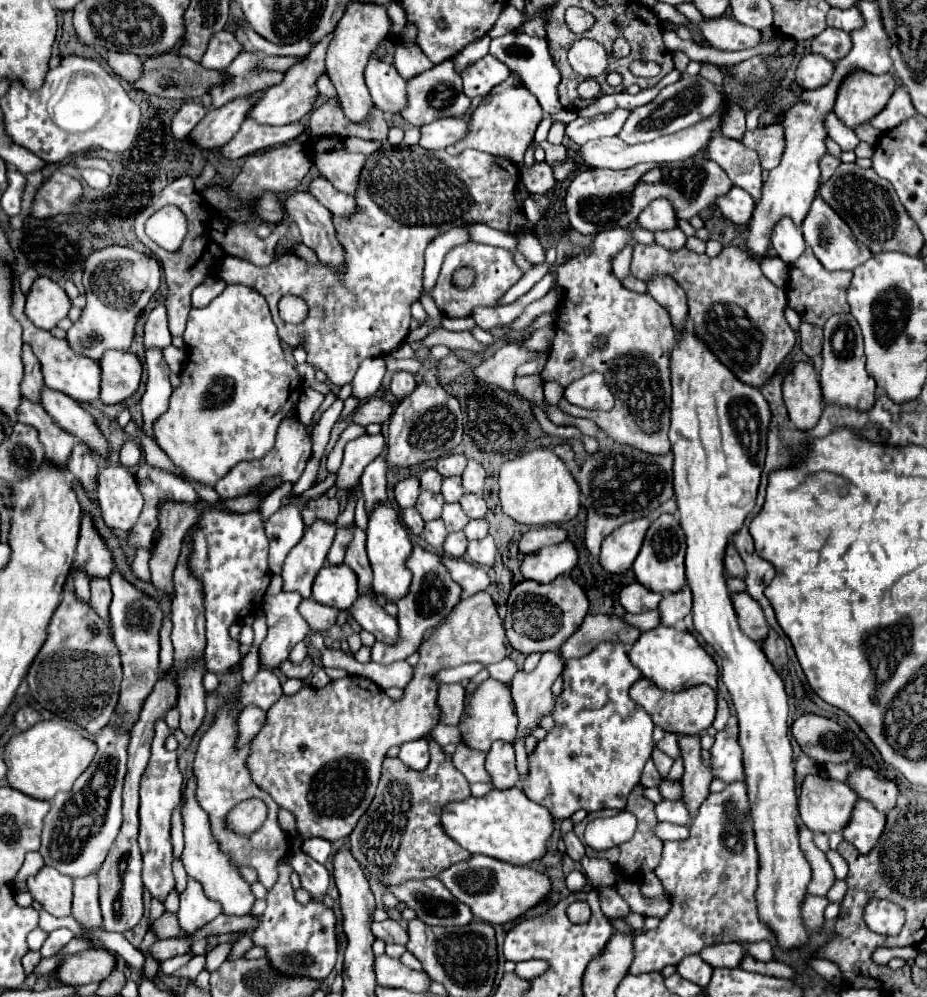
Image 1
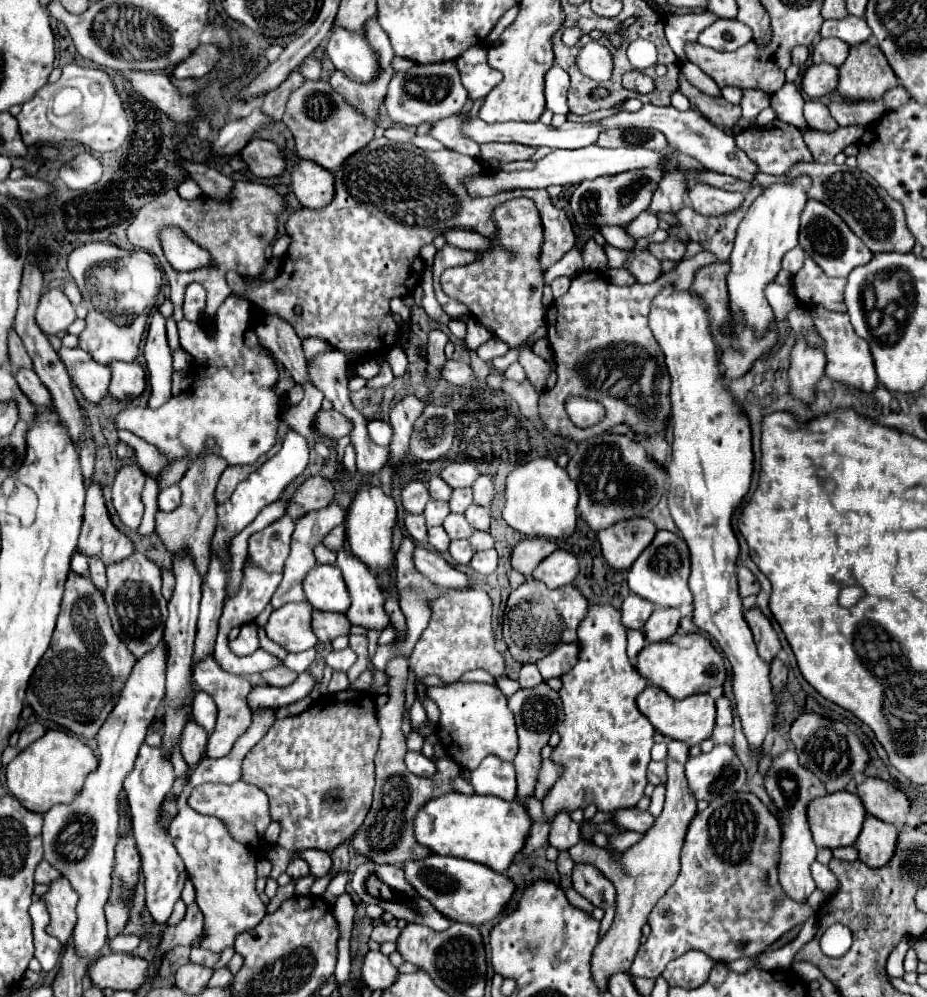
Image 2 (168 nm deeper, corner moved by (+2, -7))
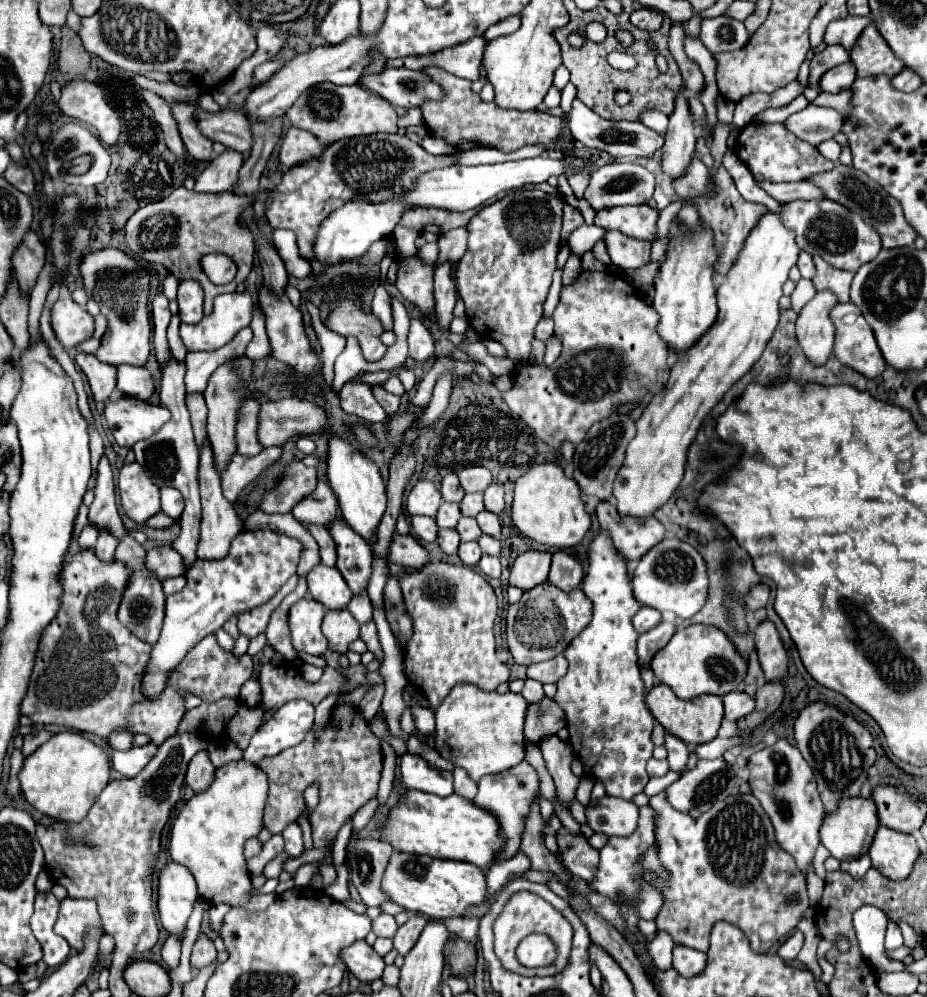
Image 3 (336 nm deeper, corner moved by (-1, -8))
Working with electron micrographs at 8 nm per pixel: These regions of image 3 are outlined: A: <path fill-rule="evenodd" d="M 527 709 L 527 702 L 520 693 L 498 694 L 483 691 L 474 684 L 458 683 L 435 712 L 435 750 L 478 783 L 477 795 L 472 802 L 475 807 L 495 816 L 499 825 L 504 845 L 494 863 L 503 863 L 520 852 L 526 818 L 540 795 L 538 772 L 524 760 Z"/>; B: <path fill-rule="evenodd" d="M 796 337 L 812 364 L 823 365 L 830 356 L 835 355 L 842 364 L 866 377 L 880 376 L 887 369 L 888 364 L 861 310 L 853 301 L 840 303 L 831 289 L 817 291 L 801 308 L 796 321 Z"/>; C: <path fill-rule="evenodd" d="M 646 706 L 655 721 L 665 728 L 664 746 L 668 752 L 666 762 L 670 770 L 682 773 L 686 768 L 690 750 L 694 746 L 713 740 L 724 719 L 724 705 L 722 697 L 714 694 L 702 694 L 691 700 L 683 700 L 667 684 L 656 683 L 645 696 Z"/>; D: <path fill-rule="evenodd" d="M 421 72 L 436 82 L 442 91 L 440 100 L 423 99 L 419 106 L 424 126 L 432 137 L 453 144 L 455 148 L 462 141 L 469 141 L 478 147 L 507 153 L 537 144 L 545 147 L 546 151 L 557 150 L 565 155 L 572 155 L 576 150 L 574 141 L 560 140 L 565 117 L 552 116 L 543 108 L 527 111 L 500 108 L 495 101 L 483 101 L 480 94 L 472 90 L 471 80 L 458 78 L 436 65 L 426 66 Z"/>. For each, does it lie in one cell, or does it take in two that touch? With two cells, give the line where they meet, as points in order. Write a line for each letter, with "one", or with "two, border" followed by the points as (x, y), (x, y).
A: two, border (523, 760), (497, 774), (485, 774), (478, 782)
B: two, border (840, 304), (830, 314), (835, 328), (832, 354)
C: two, border (666, 733), (673, 733), (680, 737), (691, 748)
D: one

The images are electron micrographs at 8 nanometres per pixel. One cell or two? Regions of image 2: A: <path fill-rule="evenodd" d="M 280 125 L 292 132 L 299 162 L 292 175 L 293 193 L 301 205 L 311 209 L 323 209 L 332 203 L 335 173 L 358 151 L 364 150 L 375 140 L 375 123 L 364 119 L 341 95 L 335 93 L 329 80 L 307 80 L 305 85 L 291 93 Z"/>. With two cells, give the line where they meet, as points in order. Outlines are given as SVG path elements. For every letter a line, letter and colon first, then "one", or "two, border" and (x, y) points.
A: two, border (299, 158), (313, 161), (334, 176)

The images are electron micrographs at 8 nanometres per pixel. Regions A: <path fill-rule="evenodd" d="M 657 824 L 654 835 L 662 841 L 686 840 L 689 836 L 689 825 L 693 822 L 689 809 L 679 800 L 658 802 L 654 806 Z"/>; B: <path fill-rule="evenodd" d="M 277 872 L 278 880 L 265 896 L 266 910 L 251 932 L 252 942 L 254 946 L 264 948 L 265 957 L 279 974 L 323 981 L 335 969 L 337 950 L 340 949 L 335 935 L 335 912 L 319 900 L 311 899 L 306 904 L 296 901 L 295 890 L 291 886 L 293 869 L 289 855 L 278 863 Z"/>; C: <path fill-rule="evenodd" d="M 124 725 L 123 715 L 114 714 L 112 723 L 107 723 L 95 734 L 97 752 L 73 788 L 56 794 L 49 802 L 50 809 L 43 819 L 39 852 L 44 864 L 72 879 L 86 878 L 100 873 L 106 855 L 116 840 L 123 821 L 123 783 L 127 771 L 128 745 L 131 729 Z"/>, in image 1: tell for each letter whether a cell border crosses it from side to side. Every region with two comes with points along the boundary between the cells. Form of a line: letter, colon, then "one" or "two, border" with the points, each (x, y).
A: two, border (657, 821), (669, 821), (688, 827)
B: one
C: one

